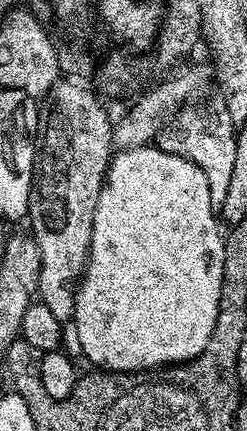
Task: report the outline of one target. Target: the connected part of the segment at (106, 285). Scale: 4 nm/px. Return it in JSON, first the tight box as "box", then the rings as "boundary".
{"box":[75,146,224,372],"boundary":[[[158,146],[141,148],[124,148],[116,151],[111,157],[107,176],[103,180],[103,189],[99,191],[97,206],[93,214],[93,230],[91,231],[91,252],[87,256],[87,268],[83,271],[83,279],[79,282],[79,293],[75,300],[75,336],[79,339],[79,348],[87,355],[87,360],[99,370],[109,372],[145,372],[173,364],[185,364],[194,356],[205,350],[209,338],[213,334],[213,326],[219,313],[219,299],[223,285],[223,245],[224,233],[219,233],[220,221],[217,209],[209,202],[209,182],[199,167],[179,156],[175,152],[166,152]]]}

